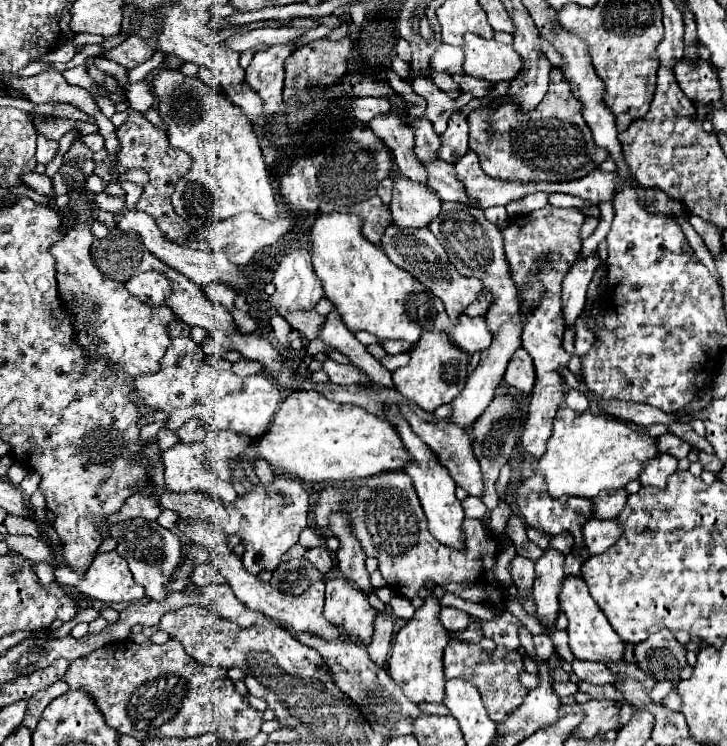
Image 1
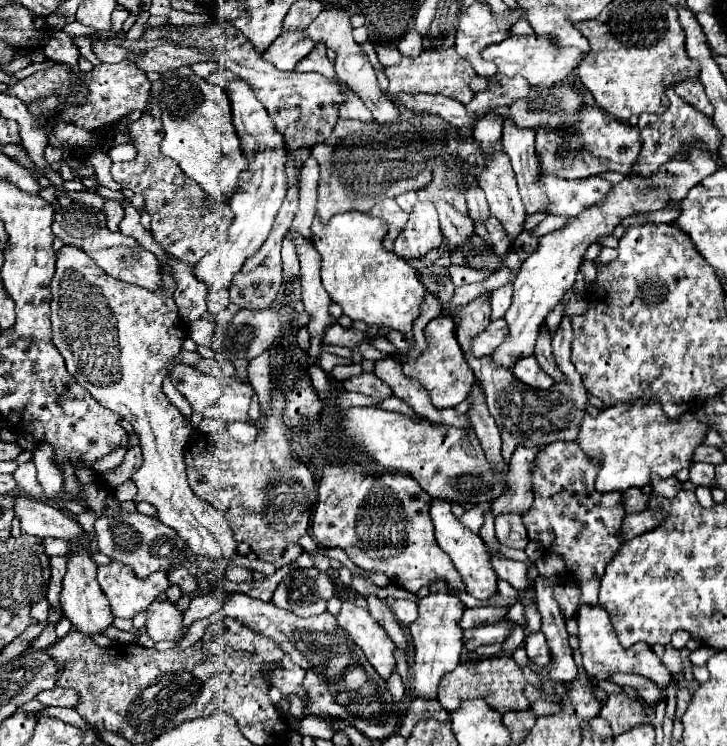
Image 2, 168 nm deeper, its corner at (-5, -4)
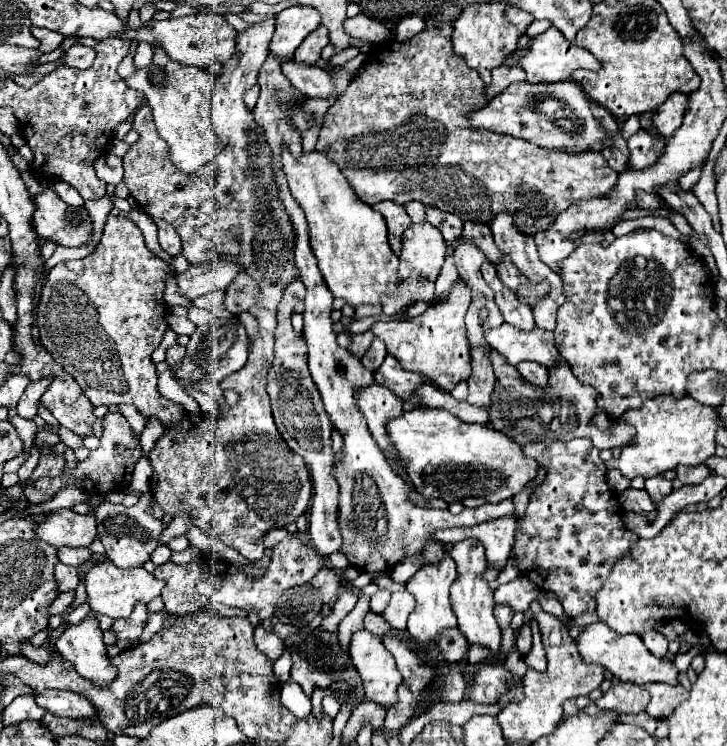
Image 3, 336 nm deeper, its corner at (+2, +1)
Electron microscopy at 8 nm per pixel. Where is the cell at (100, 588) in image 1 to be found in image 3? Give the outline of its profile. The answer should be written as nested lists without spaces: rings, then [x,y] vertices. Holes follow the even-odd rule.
[[[103,560],[95,564],[87,574],[85,574],[85,588],[87,588],[87,602],[93,612],[105,614],[109,618],[127,618],[137,602],[151,602],[157,598],[163,590],[163,582],[157,580],[153,574],[149,574],[145,568],[127,568],[121,570],[111,560]]]

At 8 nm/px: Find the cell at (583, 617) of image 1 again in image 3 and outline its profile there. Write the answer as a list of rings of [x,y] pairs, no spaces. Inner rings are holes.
[[[597,622],[597,624],[585,626],[585,632],[577,638],[577,642],[579,642],[579,652],[581,652],[585,662],[605,666],[621,682],[637,682],[637,684],[665,682],[665,684],[679,684],[679,678],[677,678],[679,672],[677,672],[675,664],[669,658],[653,656],[645,648],[643,640],[639,636],[635,636],[635,634],[619,636],[605,622]]]

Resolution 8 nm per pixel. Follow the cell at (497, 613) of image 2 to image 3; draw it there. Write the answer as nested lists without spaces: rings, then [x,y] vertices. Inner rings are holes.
[[[519,576],[513,582],[499,586],[495,590],[495,602],[507,604],[517,612],[525,612],[529,604],[539,596],[539,588],[527,580],[527,576]]]

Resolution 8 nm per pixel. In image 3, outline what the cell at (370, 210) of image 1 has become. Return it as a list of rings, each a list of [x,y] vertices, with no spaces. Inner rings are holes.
[[[389,200],[381,202],[381,204],[375,204],[373,208],[383,214],[385,222],[387,222],[387,228],[389,228],[389,244],[391,244],[393,252],[399,256],[399,252],[401,252],[401,234],[411,226],[411,220],[409,220],[405,208],[397,206]]]

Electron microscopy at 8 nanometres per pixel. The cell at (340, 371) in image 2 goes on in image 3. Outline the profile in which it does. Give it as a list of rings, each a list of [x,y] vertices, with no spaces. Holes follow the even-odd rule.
[[[367,330],[367,332],[363,332],[363,334],[355,334],[353,336],[353,344],[349,346],[349,350],[351,352],[355,352],[355,356],[363,356],[365,352],[367,352],[367,348],[371,346],[371,342],[373,342],[373,332],[371,330]]]

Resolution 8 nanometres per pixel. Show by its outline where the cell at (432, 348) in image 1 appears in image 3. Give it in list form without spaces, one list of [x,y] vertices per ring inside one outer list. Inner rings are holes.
[[[455,284],[447,296],[435,300],[421,316],[409,322],[377,322],[371,330],[387,344],[387,352],[393,354],[401,366],[409,372],[419,372],[429,380],[435,380],[445,392],[451,392],[459,380],[469,378],[471,358],[463,316],[471,302],[471,290],[467,284]]]

